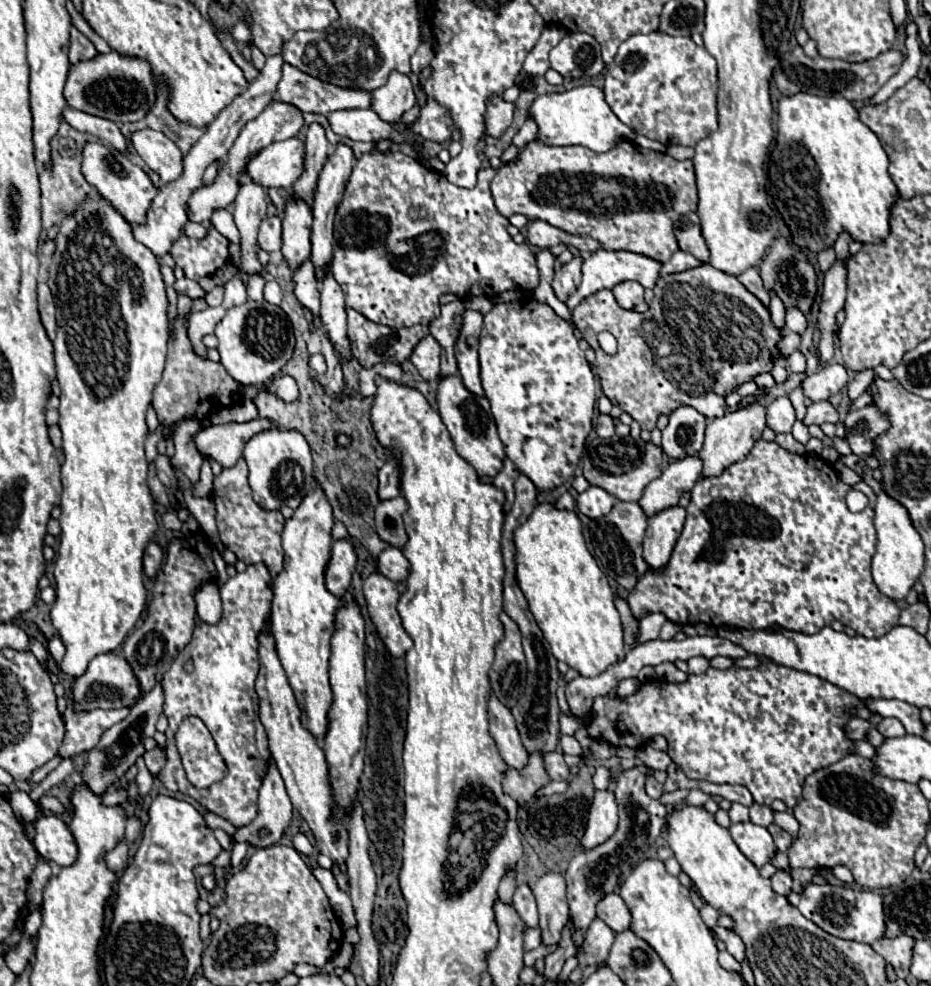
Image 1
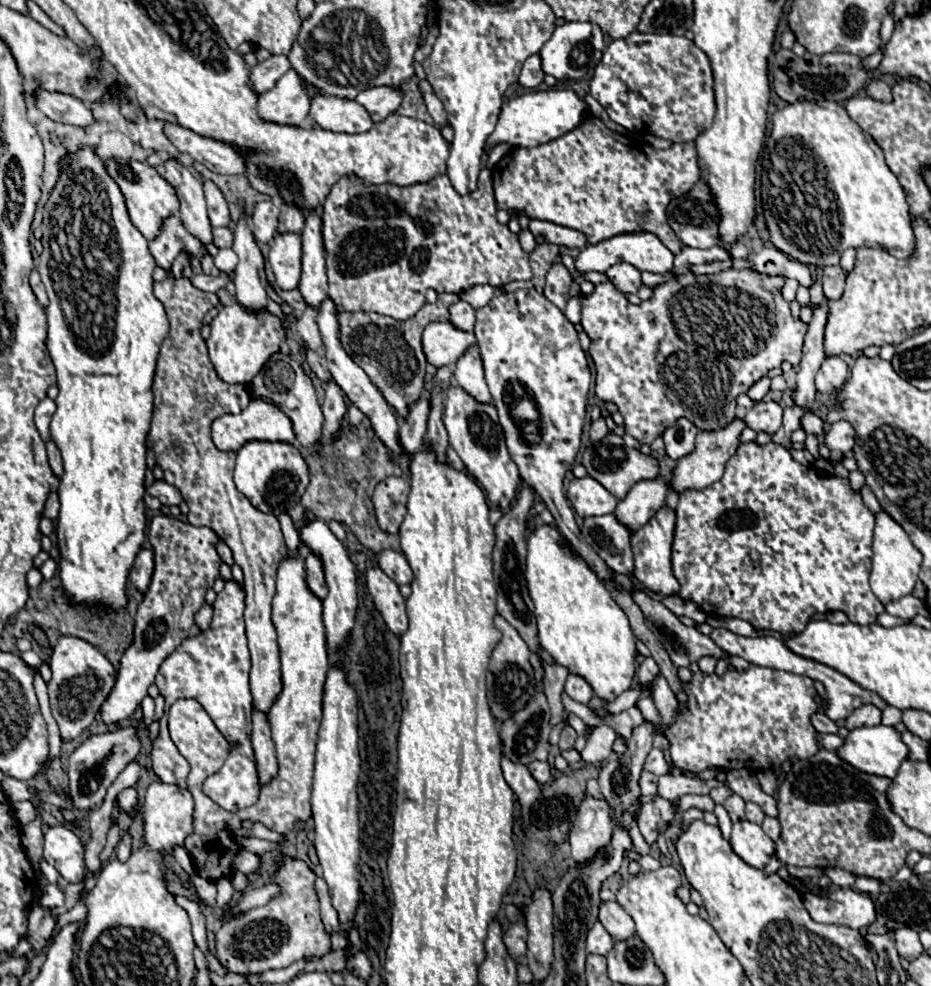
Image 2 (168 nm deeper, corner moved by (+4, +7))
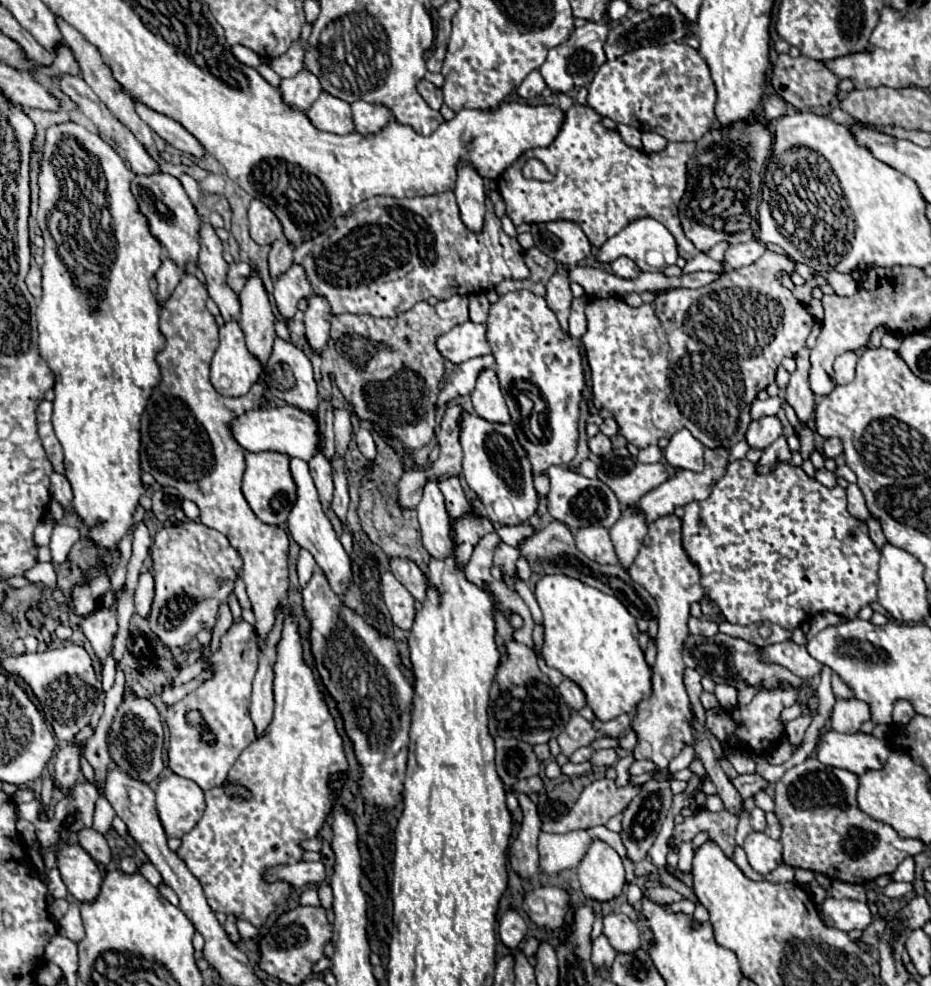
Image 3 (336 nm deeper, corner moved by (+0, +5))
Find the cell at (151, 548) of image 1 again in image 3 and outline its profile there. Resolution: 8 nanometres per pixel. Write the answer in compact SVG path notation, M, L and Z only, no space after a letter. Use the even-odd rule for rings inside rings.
M143 572L139 576L139 586L135 590L135 612L147 618L151 610L151 602L153 602L153 574Z

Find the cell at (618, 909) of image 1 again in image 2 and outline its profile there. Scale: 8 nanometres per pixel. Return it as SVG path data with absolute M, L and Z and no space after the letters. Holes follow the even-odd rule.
M617 902L601 904L599 922L605 926L613 940L629 940L631 936L635 936L635 924L631 916Z

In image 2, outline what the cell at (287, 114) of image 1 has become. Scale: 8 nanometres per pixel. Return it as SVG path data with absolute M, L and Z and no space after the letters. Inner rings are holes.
M293 68L277 80L275 88L259 96L259 116L277 124L301 126L309 114L309 90Z

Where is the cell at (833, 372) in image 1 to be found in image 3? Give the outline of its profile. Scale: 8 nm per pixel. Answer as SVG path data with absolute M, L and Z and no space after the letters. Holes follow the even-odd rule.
M845 352L835 360L833 366L833 382L837 386L849 384L855 376L855 364L857 364L857 354L855 352Z

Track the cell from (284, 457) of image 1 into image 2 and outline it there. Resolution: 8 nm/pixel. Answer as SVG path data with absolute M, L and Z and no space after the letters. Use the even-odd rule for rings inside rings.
M247 442L239 452L237 452L237 464L235 464L235 486L241 494L249 498L249 502L265 512L265 514L291 514L293 518L297 512L301 514L299 504L303 492L295 492L297 484L303 482L303 492L309 484L309 472L307 464L301 456L301 452L285 442Z

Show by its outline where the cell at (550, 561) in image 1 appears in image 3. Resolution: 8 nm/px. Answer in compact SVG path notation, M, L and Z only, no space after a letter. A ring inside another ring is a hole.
M545 574L535 586L535 598L543 610L543 658L547 666L557 668L565 678L577 682L587 696L587 706L599 720L611 720L623 712L631 712L643 698L651 694L651 668L639 648L637 620L625 610L625 606L577 578L565 574Z

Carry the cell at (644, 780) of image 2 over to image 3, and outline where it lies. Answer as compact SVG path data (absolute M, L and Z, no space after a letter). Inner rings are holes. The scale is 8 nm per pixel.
M601 778L585 786L579 800L571 808L567 816L557 822L543 824L545 832L571 832L571 830L585 830L589 826L605 824L611 816L621 812L635 796L637 786L629 782L625 788L617 788L613 780Z

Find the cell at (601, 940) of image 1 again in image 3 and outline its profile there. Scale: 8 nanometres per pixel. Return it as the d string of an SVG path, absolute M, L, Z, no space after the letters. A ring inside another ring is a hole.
M601 934L599 938L593 940L593 954L591 954L591 960L593 960L593 966L605 966L605 968L611 968L613 960L615 960L617 952L615 948L609 944L609 940L605 938L605 934Z

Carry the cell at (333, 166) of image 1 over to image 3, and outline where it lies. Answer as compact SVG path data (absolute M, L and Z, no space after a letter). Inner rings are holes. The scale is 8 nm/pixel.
M311 294L307 298L307 304L309 306L305 310L305 336L317 352L323 352L329 340L329 324L333 314L329 310L329 302L325 302L325 298L317 294Z

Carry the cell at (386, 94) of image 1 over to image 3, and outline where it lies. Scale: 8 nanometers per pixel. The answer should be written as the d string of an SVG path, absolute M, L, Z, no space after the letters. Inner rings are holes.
M365 100L353 102L351 108L353 108L355 130L363 136L365 134L375 134L377 130L381 130L393 118L393 114L389 114L387 106L371 104L371 102L365 102Z

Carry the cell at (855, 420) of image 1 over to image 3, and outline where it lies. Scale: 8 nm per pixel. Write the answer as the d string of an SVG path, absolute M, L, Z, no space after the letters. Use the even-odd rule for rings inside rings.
M827 438L823 444L823 452L827 458L837 458L843 454L843 442L839 438Z

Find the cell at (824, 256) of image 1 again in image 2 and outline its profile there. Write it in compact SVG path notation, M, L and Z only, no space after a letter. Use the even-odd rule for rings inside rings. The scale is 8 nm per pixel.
M817 268L817 280L815 280L815 284L809 288L809 292L811 292L811 306L815 306L815 308L819 308L821 306L821 302L823 302L823 290L821 290L821 270L823 268Z

